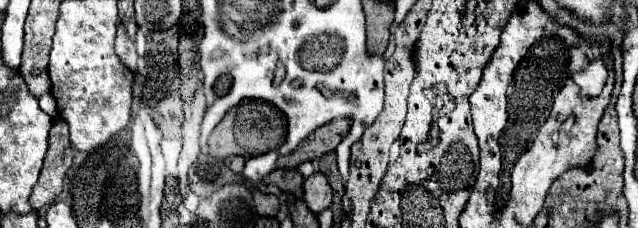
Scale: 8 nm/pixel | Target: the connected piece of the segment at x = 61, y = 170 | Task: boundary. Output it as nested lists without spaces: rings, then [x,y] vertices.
[[[54,118],[44,166],[30,196],[34,210],[42,210],[44,206],[52,204],[56,196],[62,192],[62,182],[66,178],[68,168],[72,166],[72,158],[74,154],[72,144],[68,140],[68,124],[62,118]]]

